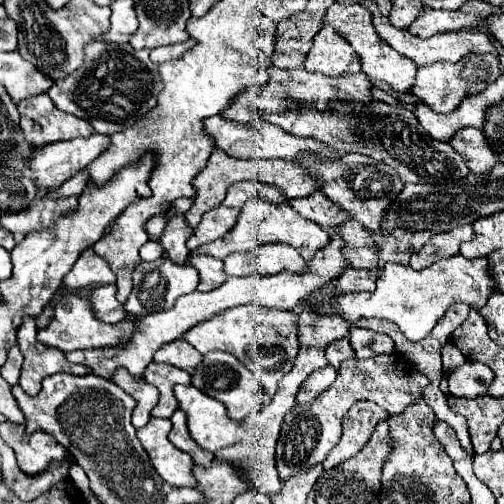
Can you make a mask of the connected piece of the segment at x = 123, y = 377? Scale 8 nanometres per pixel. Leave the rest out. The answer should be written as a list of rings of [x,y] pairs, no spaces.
[[[122,369],[116,371],[114,383],[118,383],[118,387],[122,387],[126,393],[130,393],[130,397],[136,401],[134,415],[132,415],[134,427],[136,429],[144,427],[150,419],[152,407],[158,403],[158,389],[152,385],[146,385],[142,379],[134,379],[132,375],[128,375]]]

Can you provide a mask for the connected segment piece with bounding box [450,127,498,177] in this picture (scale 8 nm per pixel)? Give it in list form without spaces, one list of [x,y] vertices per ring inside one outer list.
[[[474,127],[460,129],[450,139],[450,143],[460,155],[464,155],[468,159],[468,167],[478,177],[490,175],[490,171],[498,163],[498,153],[490,147],[490,143],[486,141],[486,137],[482,135],[480,129],[474,129]]]

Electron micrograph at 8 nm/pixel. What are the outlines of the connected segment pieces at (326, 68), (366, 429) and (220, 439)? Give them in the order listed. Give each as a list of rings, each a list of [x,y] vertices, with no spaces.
[[[322,27],[314,37],[314,45],[306,57],[304,69],[330,77],[344,73],[352,75],[360,71],[360,59],[342,35],[338,35],[332,27]]]
[[[358,401],[354,403],[348,413],[344,415],[344,431],[338,441],[338,445],[330,451],[326,461],[322,463],[324,469],[334,469],[344,459],[350,459],[356,455],[374,433],[374,427],[380,419],[388,419],[390,415],[370,401]]]
[[[174,385],[174,395],[176,395],[176,399],[178,399],[178,409],[186,413],[188,431],[190,431],[192,439],[194,439],[200,447],[204,447],[204,449],[208,449],[208,451],[214,453],[214,451],[218,451],[218,449],[222,449],[222,447],[234,445],[234,443],[244,441],[244,439],[250,437],[250,435],[246,433],[246,429],[242,427],[242,423],[234,423],[234,421],[228,419],[226,407],[224,407],[220,401],[216,401],[216,399],[212,399],[212,397],[208,397],[208,395],[204,395],[204,393],[198,391],[194,385]]]

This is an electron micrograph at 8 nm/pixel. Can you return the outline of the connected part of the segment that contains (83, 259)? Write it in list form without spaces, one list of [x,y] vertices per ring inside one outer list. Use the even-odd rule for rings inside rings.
[[[88,247],[80,255],[78,263],[64,277],[64,287],[82,297],[88,297],[90,291],[94,291],[94,287],[102,287],[102,285],[110,285],[110,283],[116,283],[116,277],[112,273],[110,265],[106,263],[106,259],[96,255],[92,247]]]

